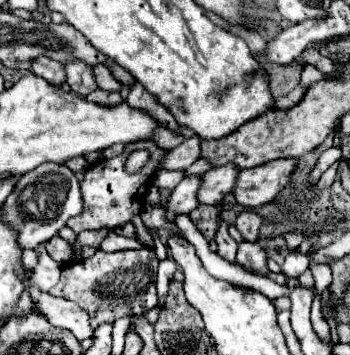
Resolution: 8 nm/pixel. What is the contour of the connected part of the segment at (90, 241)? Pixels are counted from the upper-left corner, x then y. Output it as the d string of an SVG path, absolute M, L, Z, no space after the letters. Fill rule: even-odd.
M103 227L103 229L97 229L97 231L81 231L81 233L77 235L77 241L73 243L75 259L81 257L79 245L101 245L101 241L103 241L111 231L113 231L113 229L109 229L109 227Z

